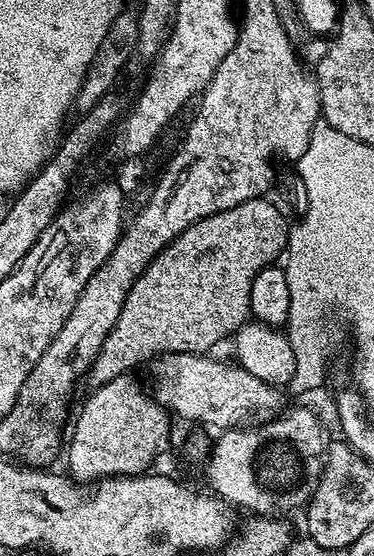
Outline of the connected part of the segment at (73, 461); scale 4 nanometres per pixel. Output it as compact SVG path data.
M124 375L98 386L92 392L95 394L80 407L79 414L76 417L74 414L65 445L66 472L74 480L94 483L107 477L137 477L148 472L154 466L151 464L166 451L172 414L150 392L143 393L133 378Z

